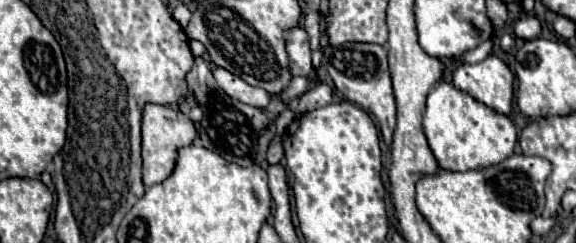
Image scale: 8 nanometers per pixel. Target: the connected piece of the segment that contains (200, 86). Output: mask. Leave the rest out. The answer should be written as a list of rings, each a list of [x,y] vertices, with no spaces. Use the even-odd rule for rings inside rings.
[[[202,57],[194,59],[194,67],[186,75],[186,83],[188,83],[188,89],[192,91],[194,101],[204,111],[204,117],[202,117],[200,127],[198,127],[198,137],[202,141],[202,147],[218,153],[226,161],[232,161],[240,167],[254,165],[256,153],[258,153],[258,137],[270,125],[270,119],[266,117],[266,113],[258,107],[252,107],[252,105],[246,105],[238,99],[228,97],[216,85],[208,61]]]

